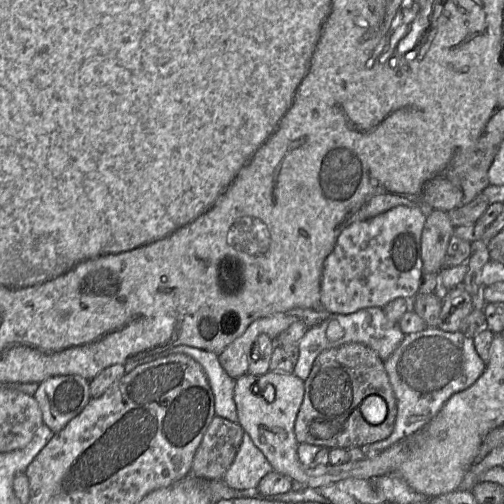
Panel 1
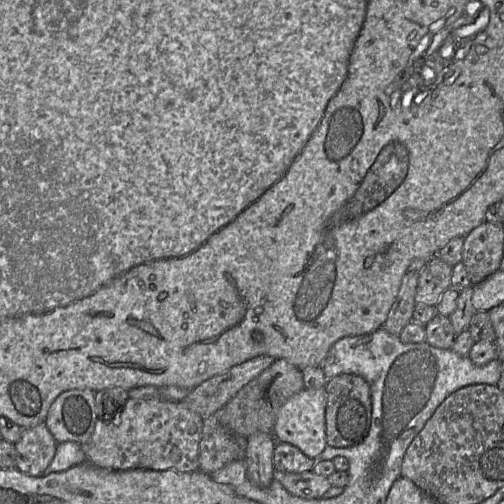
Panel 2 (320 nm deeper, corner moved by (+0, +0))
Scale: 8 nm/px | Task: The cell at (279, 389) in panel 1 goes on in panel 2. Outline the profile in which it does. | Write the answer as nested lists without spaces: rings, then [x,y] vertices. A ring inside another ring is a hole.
[[[325,388],[307,389],[291,396],[279,409],[273,428],[277,442],[284,442],[297,447],[312,459],[317,459],[327,446],[325,432],[325,409],[327,392]]]

